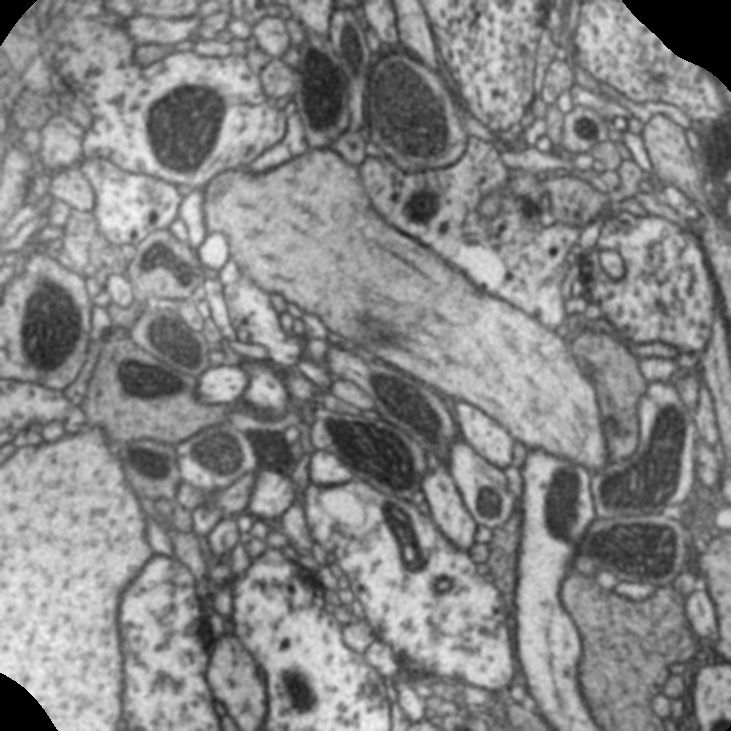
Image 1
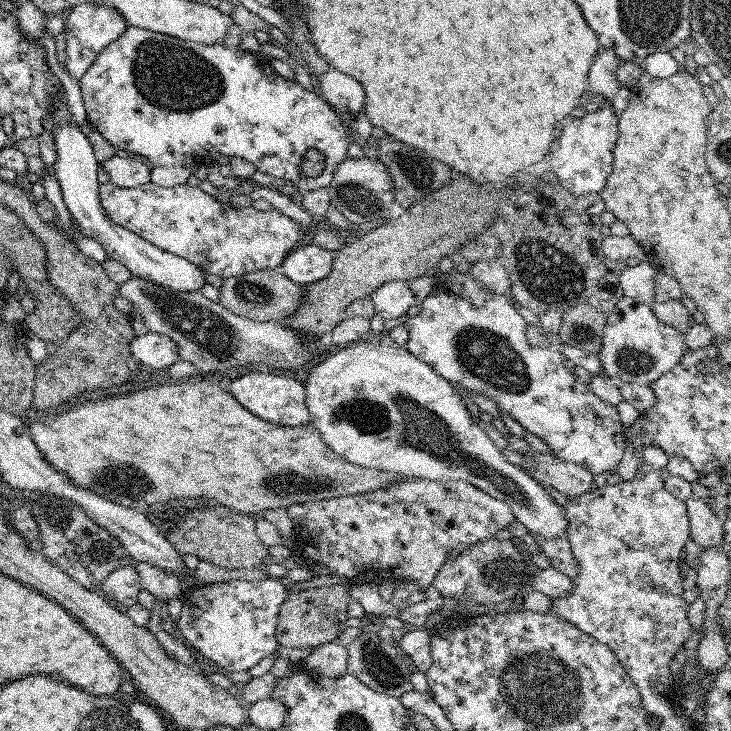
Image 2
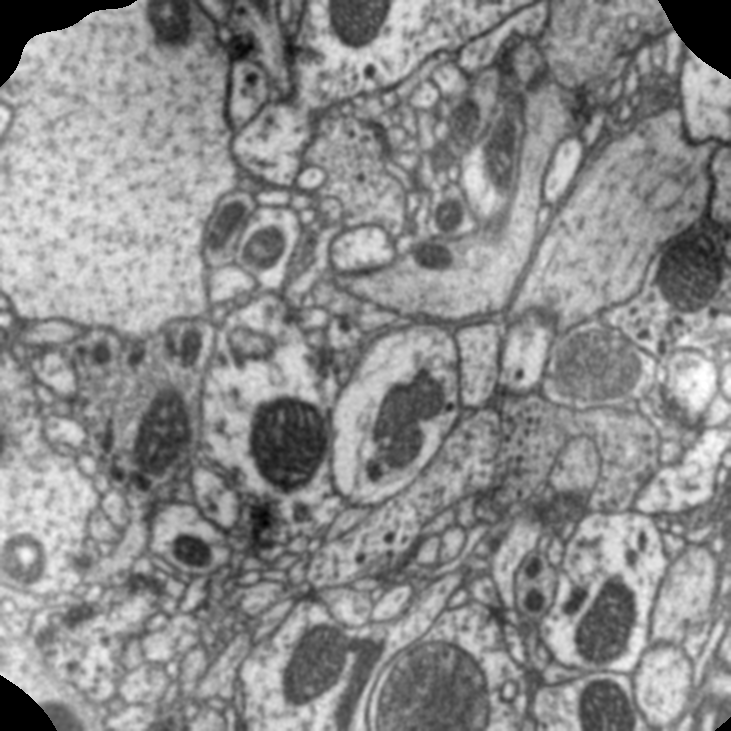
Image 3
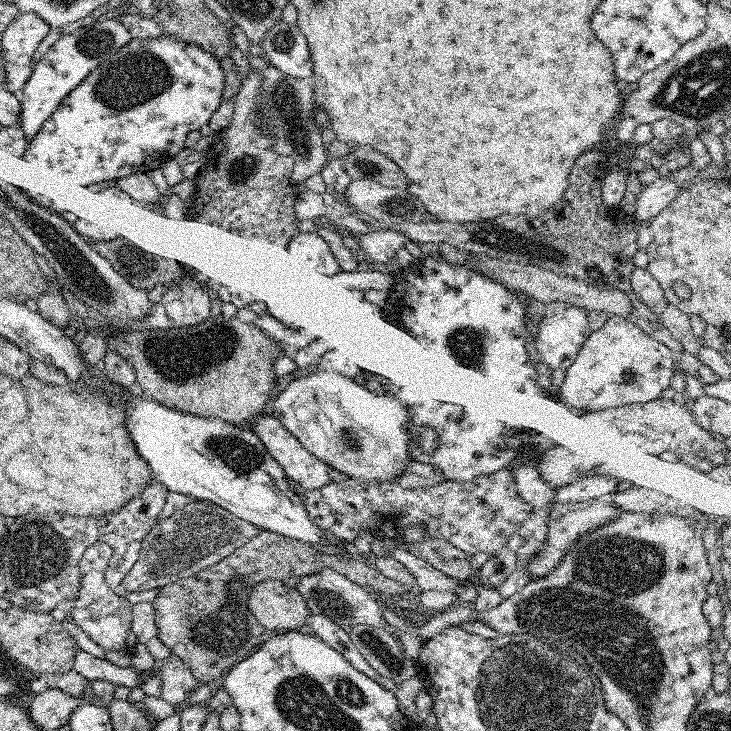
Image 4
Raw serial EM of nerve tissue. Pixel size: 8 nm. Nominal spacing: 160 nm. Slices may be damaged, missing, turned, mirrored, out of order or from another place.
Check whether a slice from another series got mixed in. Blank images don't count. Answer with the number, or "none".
none

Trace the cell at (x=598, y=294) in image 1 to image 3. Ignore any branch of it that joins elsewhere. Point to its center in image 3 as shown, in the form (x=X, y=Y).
(x=688, y=484)

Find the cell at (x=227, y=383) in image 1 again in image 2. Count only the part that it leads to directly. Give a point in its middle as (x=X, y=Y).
(x=393, y=299)

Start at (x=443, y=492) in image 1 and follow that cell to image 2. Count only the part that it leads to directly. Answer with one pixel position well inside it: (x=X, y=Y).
(x=76, y=167)

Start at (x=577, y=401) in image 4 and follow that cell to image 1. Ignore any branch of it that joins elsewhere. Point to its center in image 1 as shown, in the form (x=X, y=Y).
(x=129, y=209)

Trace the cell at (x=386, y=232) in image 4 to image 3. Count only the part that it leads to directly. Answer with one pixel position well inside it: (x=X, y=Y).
(x=225, y=283)

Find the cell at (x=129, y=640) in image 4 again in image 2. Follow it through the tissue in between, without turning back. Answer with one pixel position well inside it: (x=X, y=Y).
(x=121, y=586)

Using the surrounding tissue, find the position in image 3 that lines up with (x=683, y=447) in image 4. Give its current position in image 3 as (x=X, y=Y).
(x=223, y=634)

